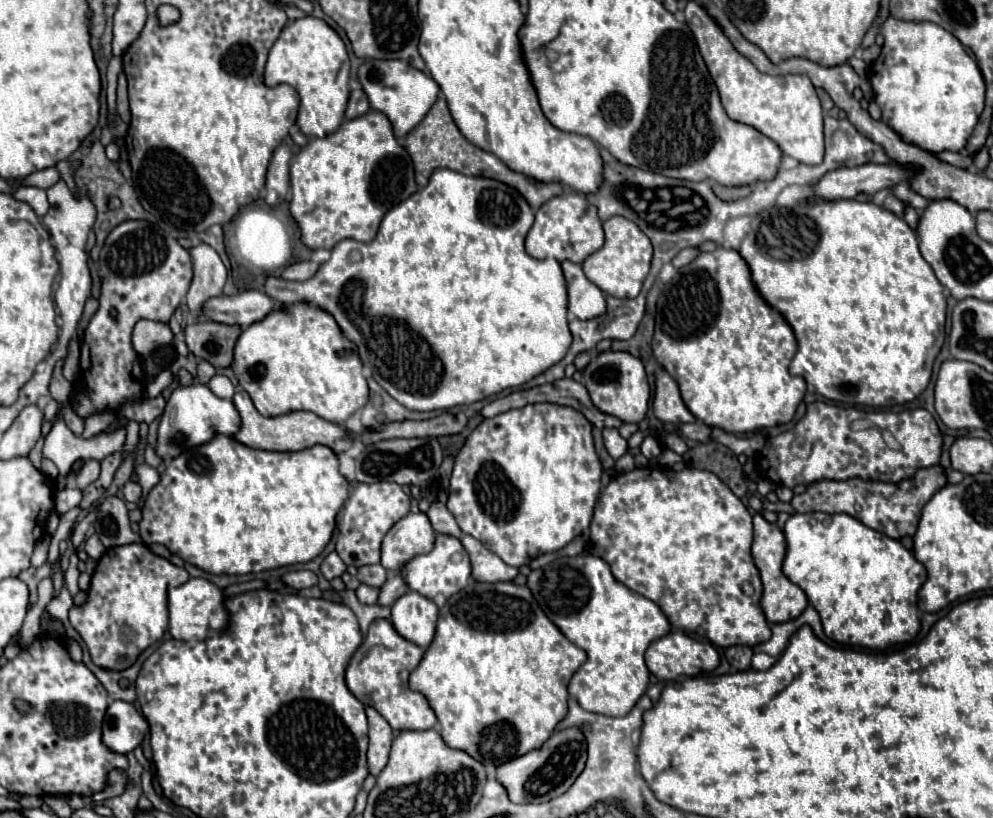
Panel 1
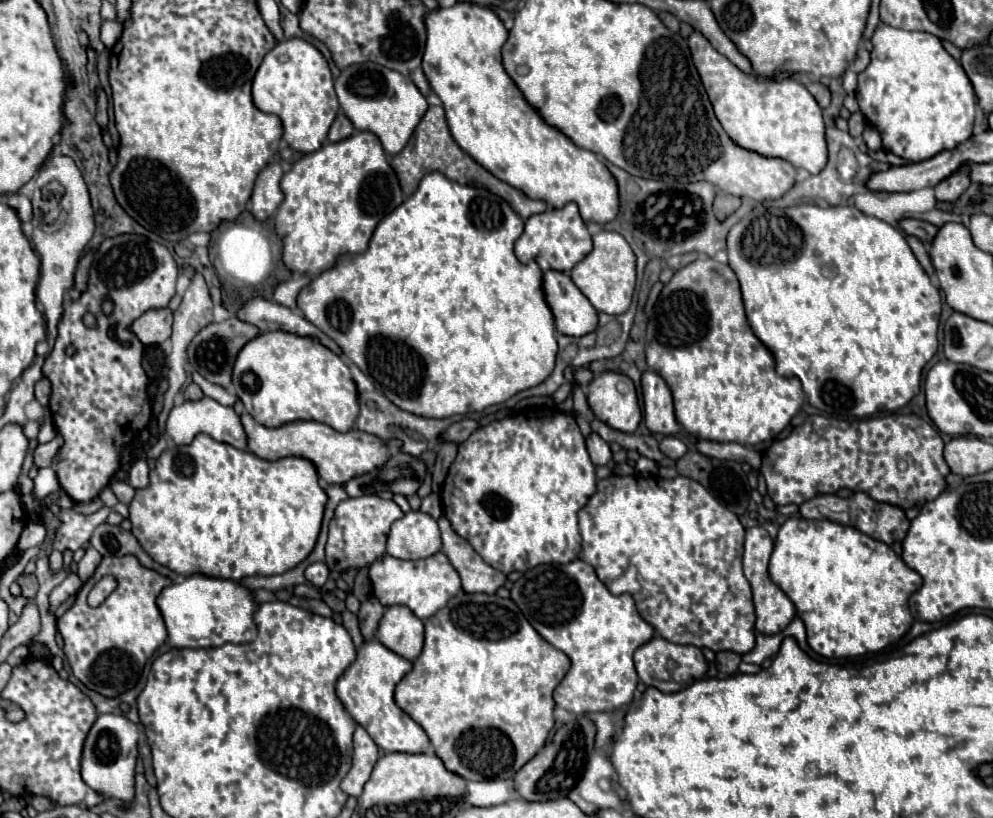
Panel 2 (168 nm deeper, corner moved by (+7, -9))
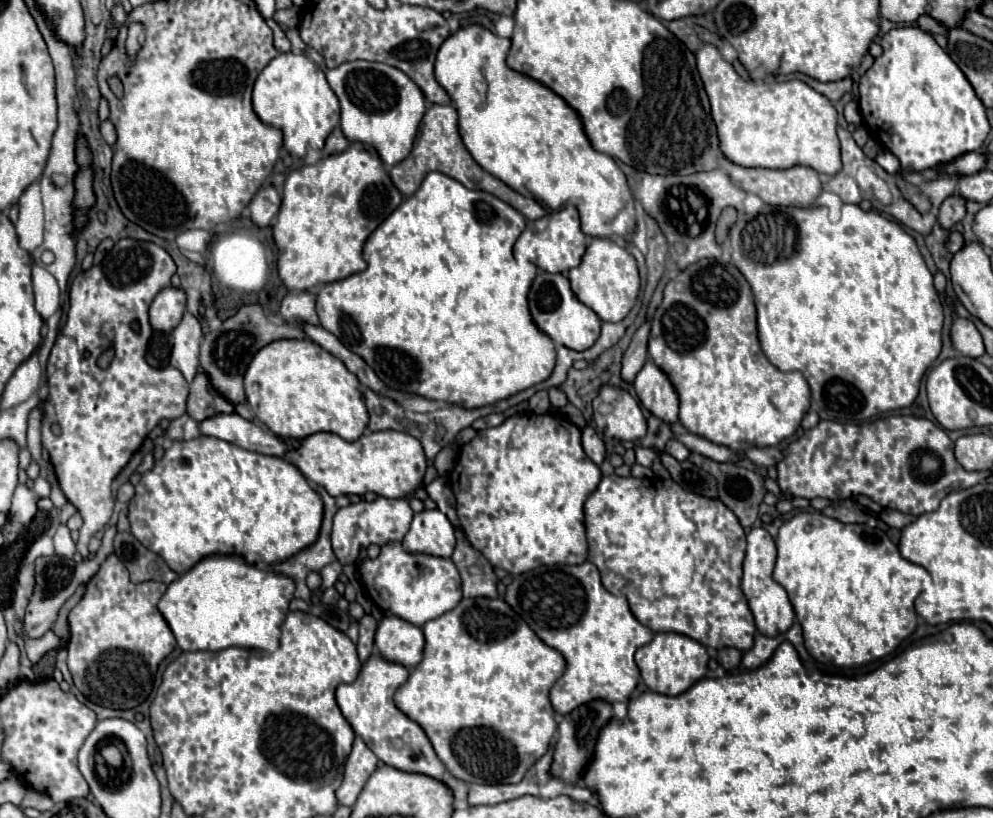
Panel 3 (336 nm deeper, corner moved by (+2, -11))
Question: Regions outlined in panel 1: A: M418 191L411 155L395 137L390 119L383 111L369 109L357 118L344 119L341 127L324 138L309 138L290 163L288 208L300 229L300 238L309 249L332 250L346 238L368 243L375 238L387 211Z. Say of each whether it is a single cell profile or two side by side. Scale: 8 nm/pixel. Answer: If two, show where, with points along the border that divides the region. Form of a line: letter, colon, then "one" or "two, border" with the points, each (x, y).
A: one

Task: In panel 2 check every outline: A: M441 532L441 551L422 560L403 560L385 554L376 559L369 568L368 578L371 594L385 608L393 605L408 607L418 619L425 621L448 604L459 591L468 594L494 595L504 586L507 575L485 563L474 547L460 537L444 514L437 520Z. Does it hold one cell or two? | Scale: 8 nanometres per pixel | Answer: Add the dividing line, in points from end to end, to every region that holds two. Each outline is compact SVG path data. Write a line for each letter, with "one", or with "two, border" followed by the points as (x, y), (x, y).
A: two, border (441, 550), (457, 573), (461, 589)

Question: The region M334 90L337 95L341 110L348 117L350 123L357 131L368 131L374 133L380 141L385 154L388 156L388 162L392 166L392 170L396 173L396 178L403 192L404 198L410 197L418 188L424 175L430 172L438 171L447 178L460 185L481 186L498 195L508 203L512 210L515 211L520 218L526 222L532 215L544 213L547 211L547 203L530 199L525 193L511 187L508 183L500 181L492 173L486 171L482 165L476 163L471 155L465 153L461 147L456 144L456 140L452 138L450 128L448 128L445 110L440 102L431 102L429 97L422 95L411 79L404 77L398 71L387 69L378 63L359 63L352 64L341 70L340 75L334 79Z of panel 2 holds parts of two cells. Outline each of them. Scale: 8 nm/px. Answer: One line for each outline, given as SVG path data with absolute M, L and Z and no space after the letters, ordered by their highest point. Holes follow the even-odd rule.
M371 62L352 64L342 69L340 75L334 79L334 90L341 110L348 117L354 129L374 133L388 157L397 155L404 149L414 134L417 123L422 120L424 112L431 102L429 97L420 93L411 79L404 77L398 71L387 69L378 63Z
M430 102L422 120L417 123L416 130L407 145L397 155L388 157L388 162L392 166L392 170L396 173L396 178L398 178L404 198L410 197L416 191L424 175L438 171L460 185L467 184L469 186L485 187L485 189L488 189L494 195L498 195L498 197L504 199L504 202L508 203L512 207L512 210L520 215L520 218L525 222L532 215L544 213L548 208L545 201L530 199L522 191L511 187L511 185L504 183L504 181L500 181L492 173L486 171L482 165L476 163L471 155L465 153L456 144L456 140L452 138L445 116L445 110L440 102L436 102L436 105L434 105L434 102Z

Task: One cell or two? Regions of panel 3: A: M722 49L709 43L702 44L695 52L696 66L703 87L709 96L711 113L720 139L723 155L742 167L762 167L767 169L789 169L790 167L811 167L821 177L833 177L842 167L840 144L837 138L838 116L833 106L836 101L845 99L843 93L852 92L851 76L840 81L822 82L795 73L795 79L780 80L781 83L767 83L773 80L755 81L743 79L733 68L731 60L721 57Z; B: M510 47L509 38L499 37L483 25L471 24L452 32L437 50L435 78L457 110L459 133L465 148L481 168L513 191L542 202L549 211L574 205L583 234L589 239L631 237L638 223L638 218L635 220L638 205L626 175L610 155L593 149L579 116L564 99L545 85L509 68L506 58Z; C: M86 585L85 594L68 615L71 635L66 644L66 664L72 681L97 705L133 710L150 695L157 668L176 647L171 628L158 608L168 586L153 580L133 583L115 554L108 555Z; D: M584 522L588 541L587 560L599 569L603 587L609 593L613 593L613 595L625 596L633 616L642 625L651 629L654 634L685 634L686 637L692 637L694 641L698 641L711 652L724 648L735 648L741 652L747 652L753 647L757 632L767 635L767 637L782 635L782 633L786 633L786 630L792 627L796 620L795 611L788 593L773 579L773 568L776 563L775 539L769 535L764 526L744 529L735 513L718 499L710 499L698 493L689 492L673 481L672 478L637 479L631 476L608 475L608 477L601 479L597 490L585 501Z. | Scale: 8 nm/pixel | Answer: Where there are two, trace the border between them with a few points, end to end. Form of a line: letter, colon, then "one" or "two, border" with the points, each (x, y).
A: two, border (795, 79), (799, 78), (823, 94), (832, 104)
B: one
C: one
D: two, border (747, 529), (745, 534), (745, 552), (741, 565), (740, 588), (758, 631)

